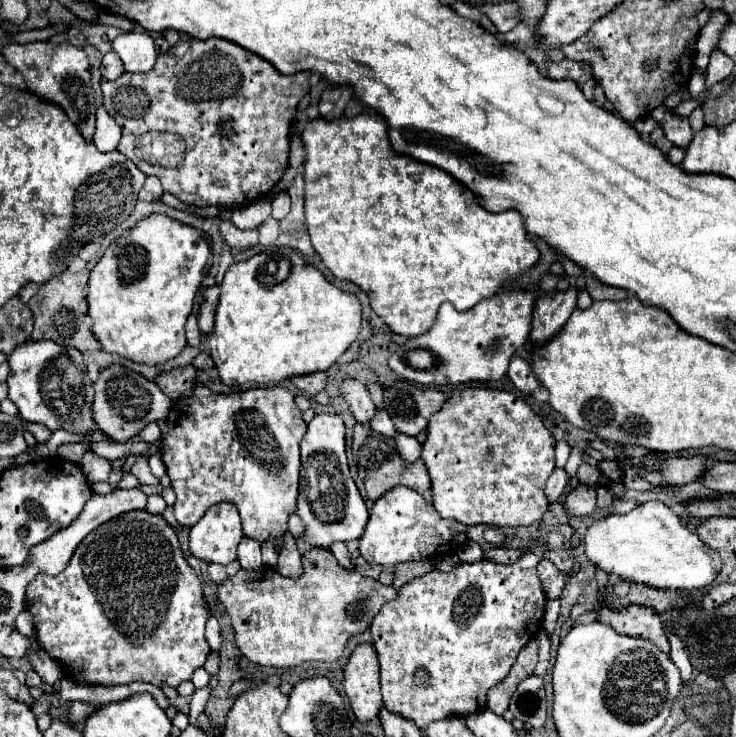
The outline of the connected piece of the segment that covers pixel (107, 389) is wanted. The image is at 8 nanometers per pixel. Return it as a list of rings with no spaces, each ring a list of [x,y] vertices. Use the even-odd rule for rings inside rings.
[[[111,364],[99,372],[99,378],[93,382],[95,398],[93,398],[93,420],[97,428],[117,442],[131,440],[139,430],[143,430],[149,422],[165,420],[171,410],[173,400],[165,396],[155,382],[145,376],[121,366]]]

